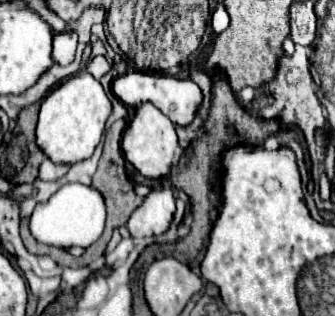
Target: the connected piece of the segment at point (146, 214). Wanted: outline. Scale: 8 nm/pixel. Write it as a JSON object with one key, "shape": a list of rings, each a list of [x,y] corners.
{"shape":[[[170,188],[152,190],[146,202],[138,206],[128,220],[128,230],[132,236],[160,236],[164,234],[176,212],[176,200]]]}

